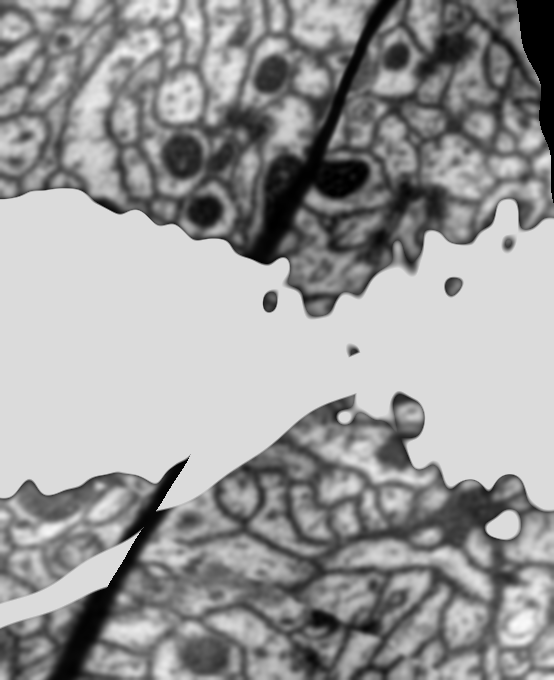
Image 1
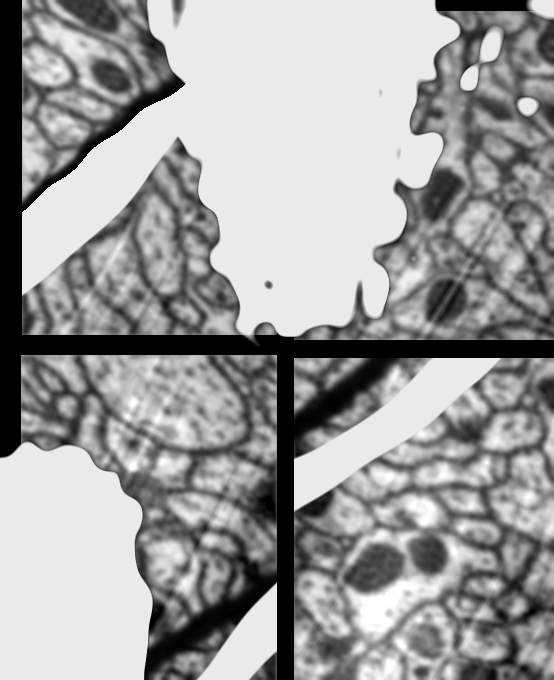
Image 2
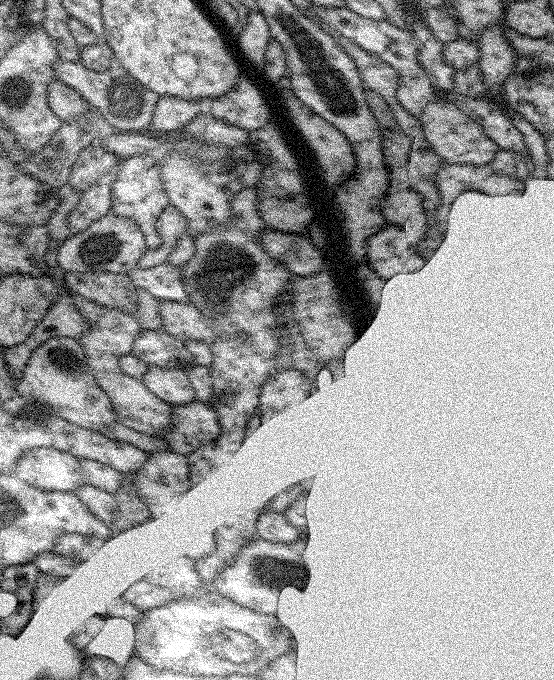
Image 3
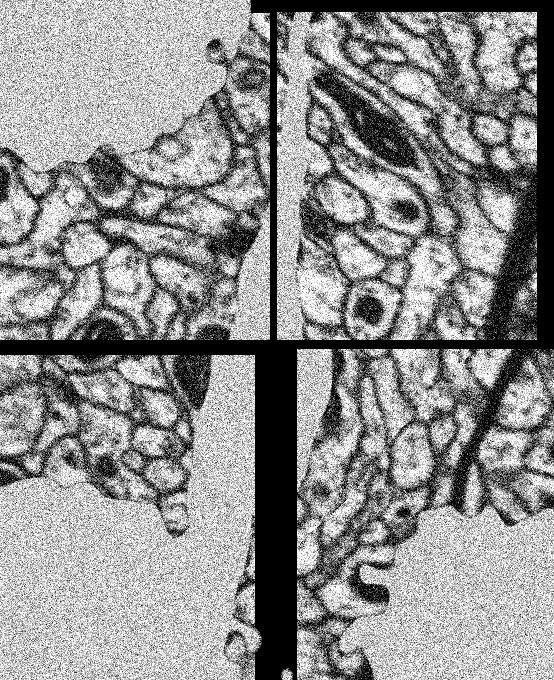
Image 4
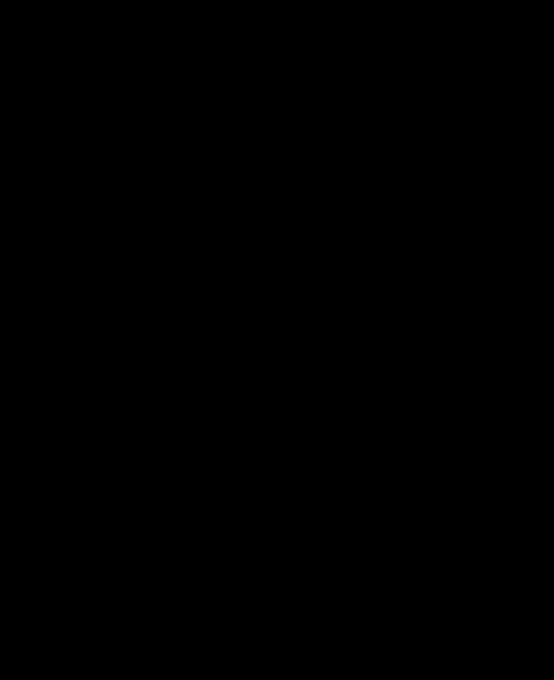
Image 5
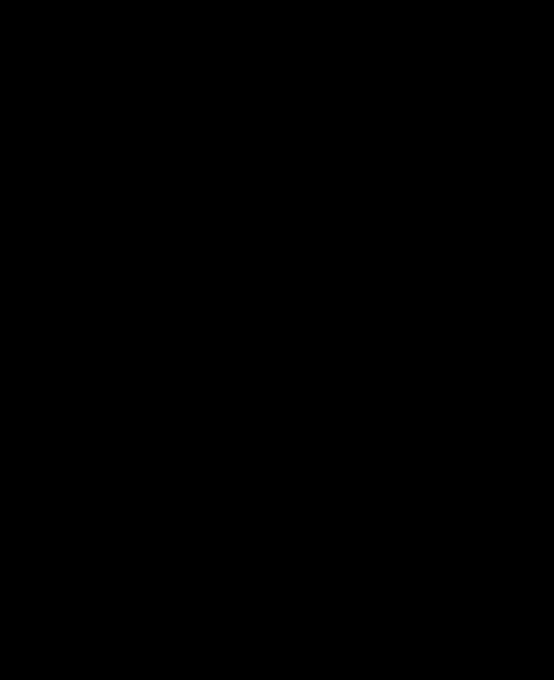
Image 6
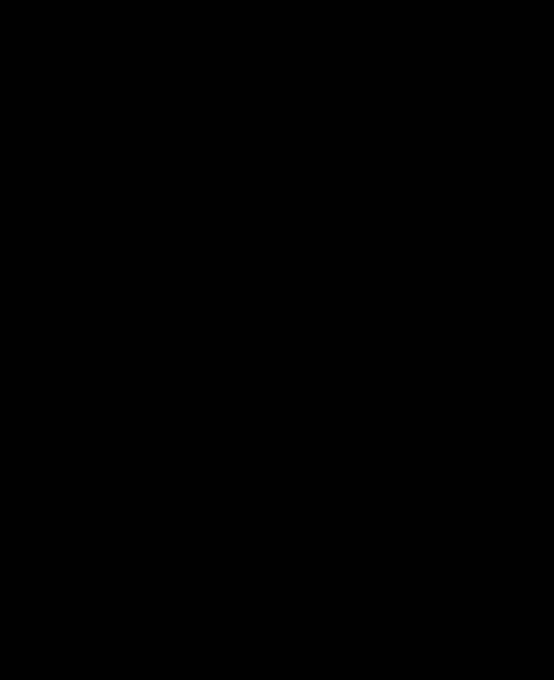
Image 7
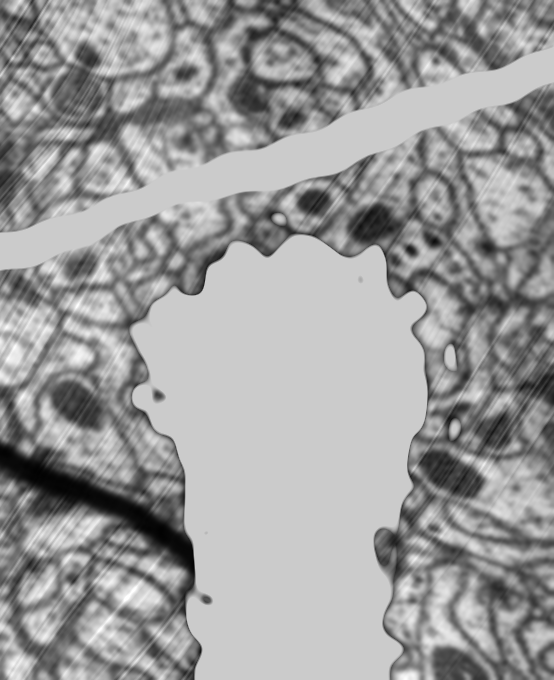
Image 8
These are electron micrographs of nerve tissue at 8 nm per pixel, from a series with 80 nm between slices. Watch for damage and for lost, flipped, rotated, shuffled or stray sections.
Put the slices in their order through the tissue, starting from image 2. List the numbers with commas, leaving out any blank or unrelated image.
2, 4, 3, 8, 1

